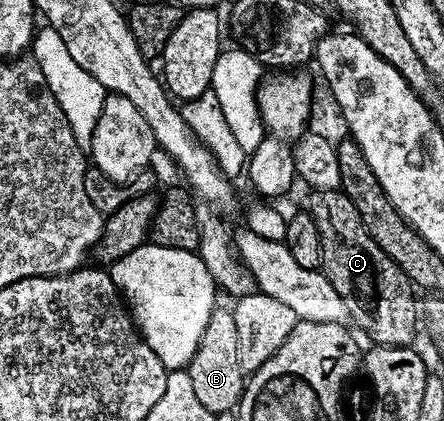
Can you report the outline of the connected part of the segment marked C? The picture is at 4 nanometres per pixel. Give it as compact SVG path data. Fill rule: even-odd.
M316 190L307 193L306 211L318 226L322 238L320 268L326 279L338 290L342 302L348 307L349 317L360 323L360 328L372 339L373 345L385 344L403 348L413 343L416 336L418 300L412 297L414 285L398 270L398 266L370 238L354 202L339 190Z

